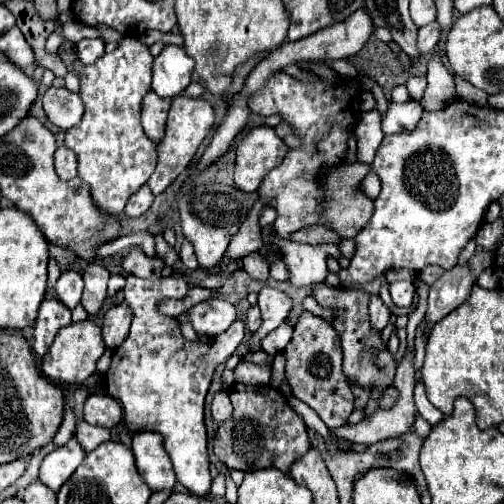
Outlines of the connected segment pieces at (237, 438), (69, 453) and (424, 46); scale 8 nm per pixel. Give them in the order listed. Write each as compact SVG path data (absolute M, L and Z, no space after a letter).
M235 382L229 388L233 416L223 422L213 440L215 456L221 464L241 472L253 472L259 468L277 468L289 472L295 458L309 450L309 436L303 418L289 406L279 388L273 386L249 386Z
M71 438L65 446L55 448L51 454L45 456L39 468L39 480L49 486L53 492L57 492L63 482L77 470L77 466L83 462L83 448L75 438Z
M437 20L429 22L427 26L419 28L419 38L417 38L417 46L419 46L419 52L421 56L425 56L431 48L435 48L435 44L439 42L439 36L441 36L441 26Z

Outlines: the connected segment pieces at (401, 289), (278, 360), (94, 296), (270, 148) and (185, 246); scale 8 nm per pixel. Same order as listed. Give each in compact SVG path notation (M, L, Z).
M393 282L391 284L391 298L395 306L409 308L413 304L413 296L415 296L413 282Z
M279 352L279 354L273 358L271 368L273 368L273 378L275 378L277 382L281 382L281 380L285 378L285 354L283 354L283 352Z
M91 262L83 274L85 290L81 304L87 310L87 314L97 314L103 308L103 302L107 298L107 280L109 280L109 270L101 264Z
M259 126L237 144L233 180L243 192L257 192L259 182L267 176L267 172L283 162L287 146L273 132L273 128Z
M185 238L183 244L181 244L179 258L181 258L181 262L183 262L187 268L191 268L191 270L199 268L199 262L197 262L197 256L195 256L195 248L193 248L193 244L191 244L187 238Z

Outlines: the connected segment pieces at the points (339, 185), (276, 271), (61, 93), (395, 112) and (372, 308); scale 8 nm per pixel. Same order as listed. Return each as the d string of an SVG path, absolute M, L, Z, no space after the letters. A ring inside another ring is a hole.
M343 164L337 166L333 170L327 172L325 180L323 180L323 194L327 196L325 200L325 208L323 208L323 220L325 226L331 228L333 232L341 234L343 238L355 238L363 226L367 226L367 222L373 216L373 200L367 198L361 190L359 190L359 182L369 174L369 166L367 164Z
M277 260L277 262L271 262L271 276L279 282L285 282L289 280L289 270L287 270L287 264L283 260Z
M49 88L43 96L43 110L53 126L69 130L83 118L83 102L67 88Z
M405 102L405 104L389 104L387 114L381 120L381 128L385 134L401 134L413 132L421 120L423 108L419 102Z
M371 296L369 302L369 316L371 316L371 326L375 332L383 332L383 328L391 322L389 308L381 302L379 296Z

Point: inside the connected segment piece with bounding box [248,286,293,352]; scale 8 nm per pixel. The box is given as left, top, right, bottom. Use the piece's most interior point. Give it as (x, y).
(275, 306)

